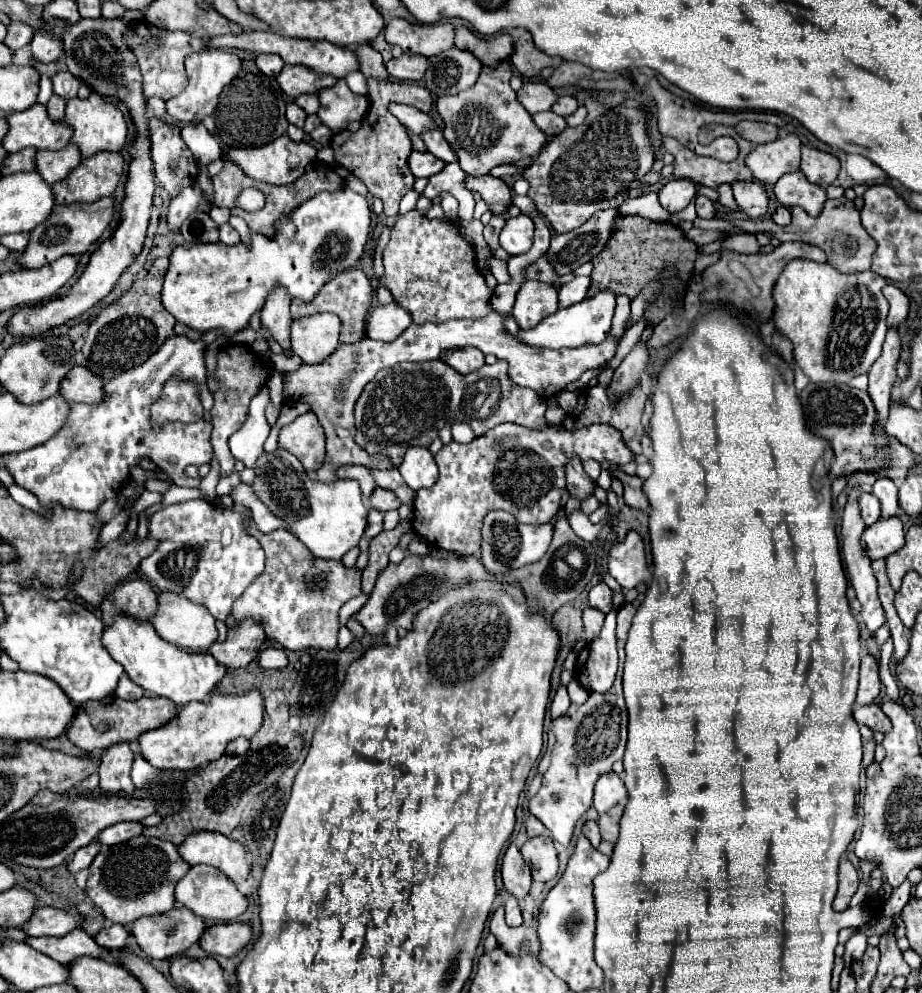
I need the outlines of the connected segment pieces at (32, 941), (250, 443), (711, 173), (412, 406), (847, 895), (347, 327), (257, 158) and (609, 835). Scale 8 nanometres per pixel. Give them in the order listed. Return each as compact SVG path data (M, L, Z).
M75 929L65 937L29 937L27 943L33 949L49 955L51 959L55 959L63 965L69 965L69 963L73 963L73 959L85 957L85 955L105 957L111 953L109 949L97 945L95 939L89 937L83 929Z
M261 387L259 395L251 401L247 421L228 441L233 457L243 461L245 467L251 467L251 469L255 467L257 457L263 453L263 443L269 437L269 423L265 419L267 403L269 403L269 389Z
M661 137L663 147L675 157L675 171L673 175L677 179L691 179L695 183L707 185L711 189L717 189L721 183L735 183L735 179L753 179L751 171L745 167L743 159L751 151L751 143L739 137L739 159L723 163L713 157L701 157L683 147L677 139L673 137Z
M437 359L425 363L401 363L393 369L381 369L375 379L367 383L355 405L355 443L373 455L389 455L393 467L399 467L405 451L413 445L427 449L437 439L439 429L445 425L445 421L467 423L477 437L501 423L517 423L531 429L547 427L545 401L535 391L511 383L505 361L497 361L495 365L483 365L479 371L461 375L453 367Z
M841 857L841 865L839 865L839 891L837 897L833 901L833 909L835 911L845 911L849 907L851 897L855 895L859 887L859 873L853 867L853 863L847 857Z
M351 269L351 273L341 273L335 279L331 279L323 289L317 294L317 297L311 303L303 303L299 299L293 299L290 305L291 317L301 319L309 315L317 315L323 311L337 313L341 317L343 329L341 329L341 343L357 343L365 335L365 319L373 303L373 287L367 275L359 269Z
M281 135L279 139L257 147L257 149L225 149L223 155L227 155L229 159L233 159L251 179L257 181L267 181L267 183L275 183L275 185L285 185L285 183L293 183L297 181L303 173L305 167L317 159L317 149L311 143L297 143L293 139L289 139L289 135Z
M617 805L613 809L609 809L607 813L603 813L599 817L599 829L601 829L601 837L603 841L609 841L609 843L615 843L617 837L619 837L619 819L623 815L623 807L625 805Z

